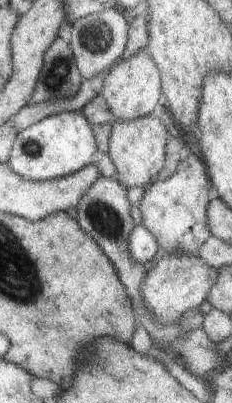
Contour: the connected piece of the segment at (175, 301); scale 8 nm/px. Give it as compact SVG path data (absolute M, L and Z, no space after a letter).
M165 253L160 258L153 269L148 271L142 292L148 310L162 324L170 326L189 310L198 308L203 301L208 301L213 282L216 281L216 270L206 266L197 255Z

